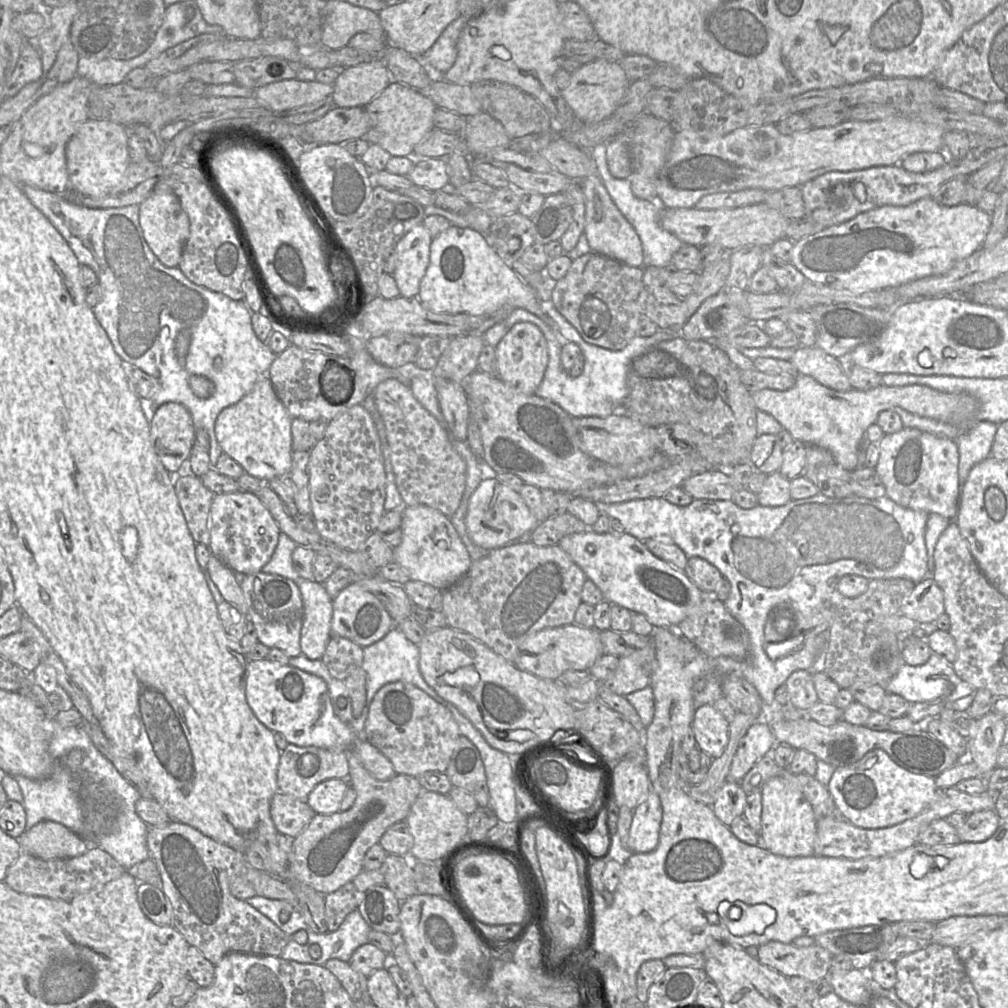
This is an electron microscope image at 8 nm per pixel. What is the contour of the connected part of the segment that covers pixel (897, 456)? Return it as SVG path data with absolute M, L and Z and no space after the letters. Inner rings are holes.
M904 427L899 432L885 434L877 444L879 460L875 471L885 486L887 497L902 507L937 513L955 521L960 499L956 440Z

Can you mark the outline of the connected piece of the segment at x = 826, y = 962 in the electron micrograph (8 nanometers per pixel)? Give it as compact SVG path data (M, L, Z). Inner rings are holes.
M771 941L758 947L757 960L787 978L799 976L814 983L829 976L832 958L829 951L817 944L797 948Z

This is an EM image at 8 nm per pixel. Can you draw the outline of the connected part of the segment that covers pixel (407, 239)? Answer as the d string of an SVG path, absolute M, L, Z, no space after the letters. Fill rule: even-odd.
M421 223L414 226L395 245L396 267L392 274L400 291L400 296L418 296L420 282L424 277L430 259L432 236Z

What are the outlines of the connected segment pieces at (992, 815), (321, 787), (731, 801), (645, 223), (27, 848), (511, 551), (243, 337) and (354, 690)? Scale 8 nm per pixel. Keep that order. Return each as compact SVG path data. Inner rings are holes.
M984 810L970 814L957 832L962 843L984 842L993 836L1000 825L1001 819L995 810Z
M343 779L325 780L314 787L306 802L316 814L333 814L339 811L348 787Z
M727 780L719 790L716 800L712 806L715 816L727 827L740 816L743 816L746 805L747 794L743 790L740 782Z
M607 143L597 145L591 151L591 158L594 159L601 180L606 187L613 202L631 223L640 237L643 248L643 267L656 266L661 268L672 267L673 255L684 244L677 236L667 231L660 224L661 205L657 201L640 199L634 195L629 179L617 179L609 171L606 158Z
M41 821L18 839L21 850L43 860L72 858L84 854L90 844L54 821Z
M530 540L507 544L471 562L467 573L442 592L441 611L448 627L470 634L507 661L514 662L520 644L528 636L545 628L574 623L586 580L583 570L558 544L536 546Z
M20 185L24 194L52 223L76 255L79 263L91 267L103 288L100 302L93 307L93 313L105 330L114 351L122 361L139 368L158 381L158 390L149 401L143 403L143 413L149 425L155 409L167 402L180 403L190 412L196 429L203 429L209 435L209 461L214 468L223 453L214 432L219 413L243 398L260 377L268 376L269 368L276 358L266 342L255 335L251 314L244 299L232 300L226 295L209 290L190 281L178 267L163 265L151 251L143 237L139 223L139 205L117 208L88 208L75 203L75 196L80 196L73 189L66 195L45 191L32 185ZM182 329L191 330L191 343L185 358L177 358L174 340ZM215 357L221 357L222 367L215 368ZM198 374L213 381L215 392L209 398L199 398L189 386L189 376Z
M331 636L321 658L330 675L347 687L352 715L358 718L366 703L366 673L363 668L363 648L339 636Z

